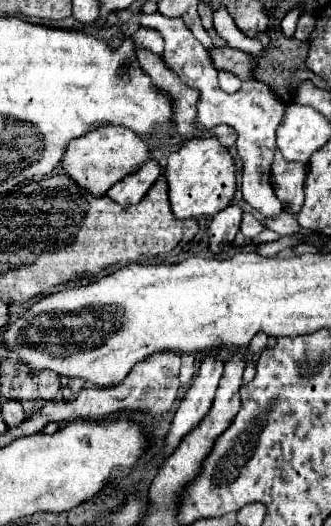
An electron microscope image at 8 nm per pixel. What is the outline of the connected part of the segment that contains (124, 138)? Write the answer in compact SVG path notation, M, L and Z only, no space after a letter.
M105 126L69 142L61 166L63 172L81 188L89 190L93 196L105 196L109 186L113 186L129 172L135 172L145 160L149 160L149 156L149 146L141 138L137 138L133 130L125 130L125 126Z

